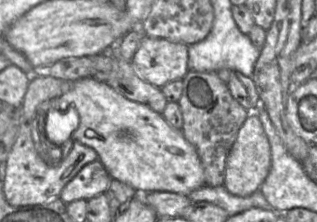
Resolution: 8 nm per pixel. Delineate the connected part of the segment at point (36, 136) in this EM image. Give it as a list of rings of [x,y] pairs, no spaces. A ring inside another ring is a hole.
[[[36,114],[31,123],[31,137],[34,147],[42,160],[49,166],[56,166],[64,160],[72,149],[72,138],[66,140],[64,143],[57,145],[50,142],[46,135],[46,116]]]

